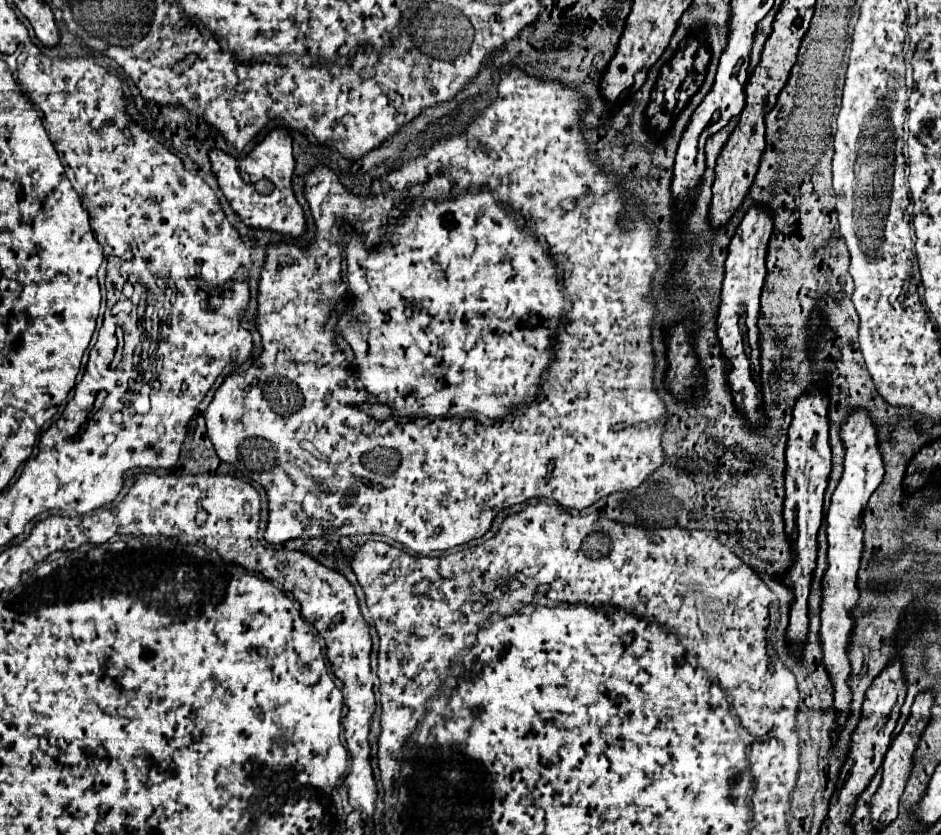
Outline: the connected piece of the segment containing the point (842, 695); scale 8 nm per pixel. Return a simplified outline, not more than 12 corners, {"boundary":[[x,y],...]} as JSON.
{"boundary":[[866,411],[840,437],[828,509],[820,647],[834,687],[832,743],[850,719],[864,507],[884,465]]}

